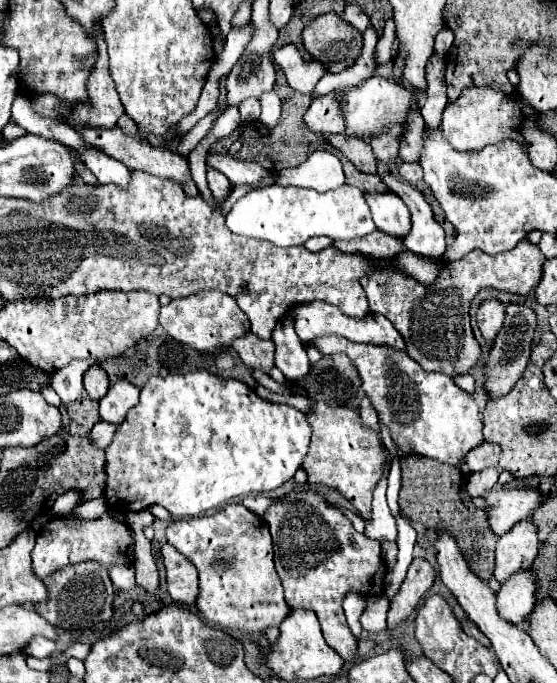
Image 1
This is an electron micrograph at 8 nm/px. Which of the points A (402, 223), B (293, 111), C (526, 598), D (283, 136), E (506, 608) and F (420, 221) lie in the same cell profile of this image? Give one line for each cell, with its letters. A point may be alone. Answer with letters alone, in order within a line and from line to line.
A
B D
C E
F

